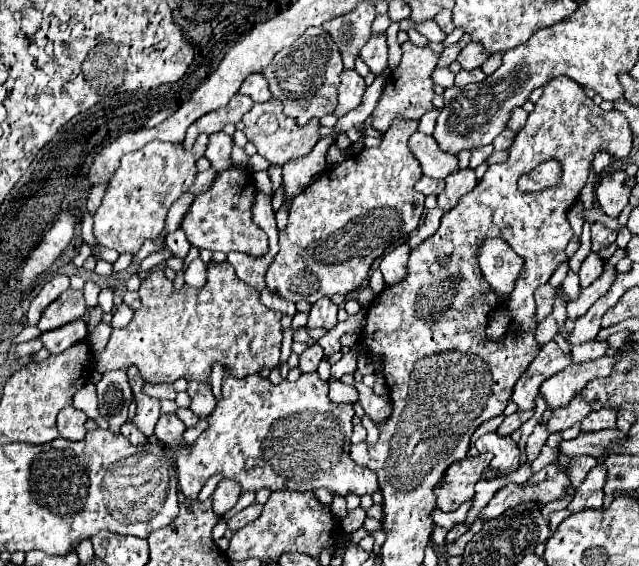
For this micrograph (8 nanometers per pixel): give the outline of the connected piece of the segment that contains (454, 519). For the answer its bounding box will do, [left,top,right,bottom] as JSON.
[432,501,472,529]

